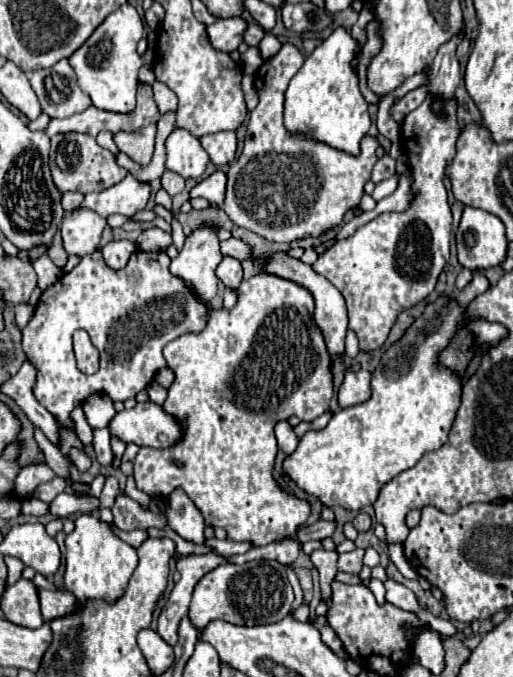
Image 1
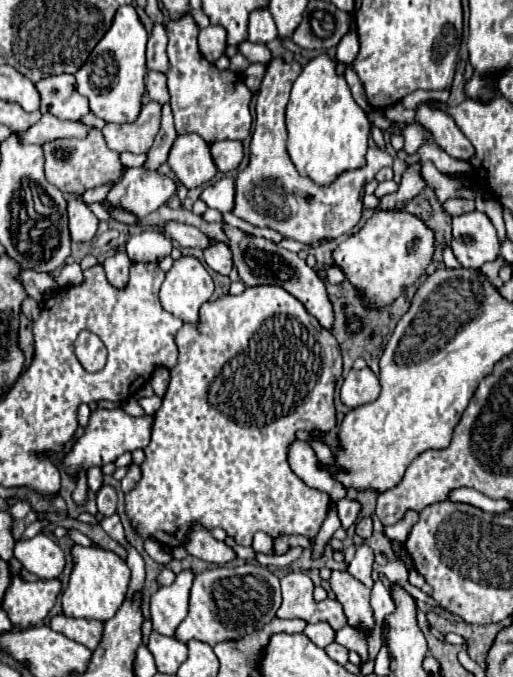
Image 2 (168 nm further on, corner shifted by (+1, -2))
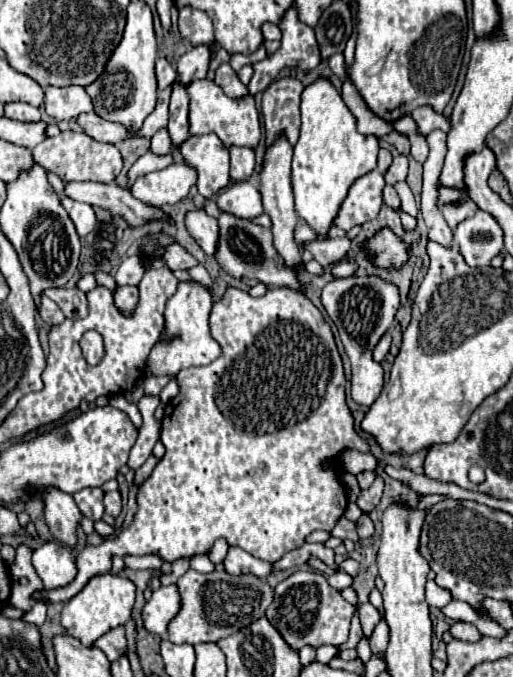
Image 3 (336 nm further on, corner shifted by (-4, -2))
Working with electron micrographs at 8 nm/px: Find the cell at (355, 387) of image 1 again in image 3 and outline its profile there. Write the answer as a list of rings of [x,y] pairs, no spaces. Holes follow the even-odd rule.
[[[349,276],[331,280],[323,288],[321,300],[327,314],[337,324],[345,352],[353,366],[351,398],[361,406],[371,406],[383,388],[383,368],[371,358],[371,352],[395,318],[399,308],[399,292],[393,284],[381,282],[377,276]]]

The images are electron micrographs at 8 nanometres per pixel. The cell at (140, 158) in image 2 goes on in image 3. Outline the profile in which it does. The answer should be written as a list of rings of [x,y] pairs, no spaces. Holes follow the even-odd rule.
[[[167,128],[159,130],[153,138],[151,138],[151,148],[149,152],[157,154],[157,156],[167,156],[171,152],[171,142],[169,142],[169,134],[167,134]]]

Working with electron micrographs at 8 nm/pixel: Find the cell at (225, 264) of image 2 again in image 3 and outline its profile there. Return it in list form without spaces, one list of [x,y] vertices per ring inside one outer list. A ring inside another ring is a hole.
[[[193,210],[187,214],[185,218],[187,222],[187,230],[189,234],[195,238],[195,242],[203,248],[203,252],[207,256],[213,256],[217,252],[217,234],[219,234],[219,226],[217,220],[207,216],[205,210]]]

